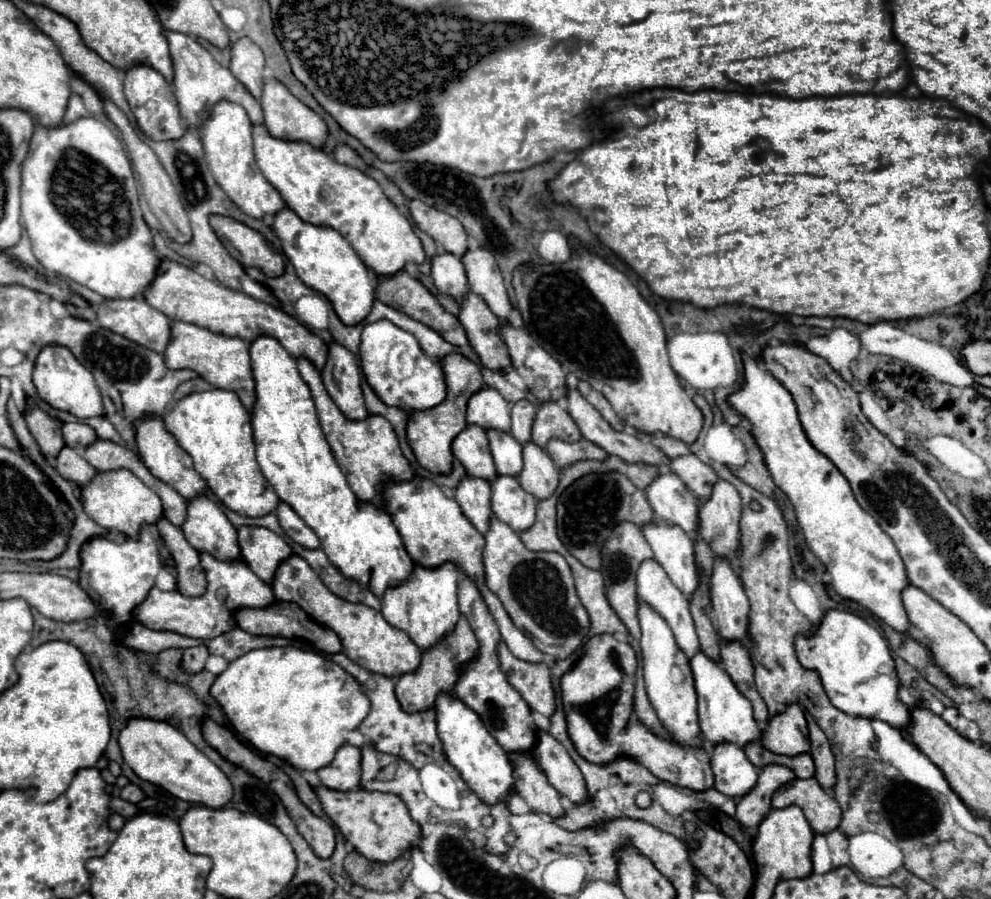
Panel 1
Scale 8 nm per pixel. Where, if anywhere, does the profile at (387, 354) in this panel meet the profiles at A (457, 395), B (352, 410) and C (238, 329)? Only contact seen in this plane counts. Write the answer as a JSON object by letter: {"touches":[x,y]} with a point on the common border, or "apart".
{"A":{"touches":[442,397]},"B":{"touches":[360,367]},"C":"apart"}

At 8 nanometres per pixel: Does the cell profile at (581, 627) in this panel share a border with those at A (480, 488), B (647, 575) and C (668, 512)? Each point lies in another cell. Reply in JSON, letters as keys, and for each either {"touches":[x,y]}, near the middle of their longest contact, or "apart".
{"A":{"touches":[489,523]},"B":"apart","C":"apart"}

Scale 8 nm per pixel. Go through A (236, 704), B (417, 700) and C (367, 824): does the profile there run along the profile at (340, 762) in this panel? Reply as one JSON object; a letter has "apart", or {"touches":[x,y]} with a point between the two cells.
{"A":{"touches":[332,759]},"B":"apart","C":{"touches":[338,789]}}

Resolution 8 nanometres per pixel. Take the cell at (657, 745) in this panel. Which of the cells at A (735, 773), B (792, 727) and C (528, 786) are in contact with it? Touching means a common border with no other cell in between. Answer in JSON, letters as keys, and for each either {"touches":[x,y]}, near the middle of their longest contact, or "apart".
{"A":{"touches":[711,771]},"B":"apart","C":"apart"}

